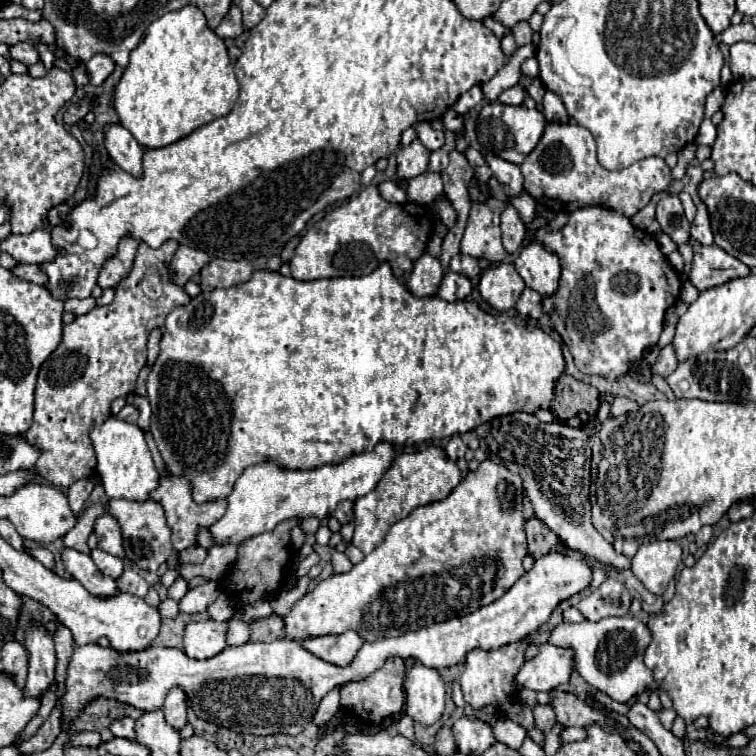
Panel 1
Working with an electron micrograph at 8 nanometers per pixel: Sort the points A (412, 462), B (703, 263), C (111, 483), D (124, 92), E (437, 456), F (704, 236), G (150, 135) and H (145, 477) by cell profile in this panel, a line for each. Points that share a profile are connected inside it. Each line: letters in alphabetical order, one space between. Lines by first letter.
A E
B
C H
D G
F

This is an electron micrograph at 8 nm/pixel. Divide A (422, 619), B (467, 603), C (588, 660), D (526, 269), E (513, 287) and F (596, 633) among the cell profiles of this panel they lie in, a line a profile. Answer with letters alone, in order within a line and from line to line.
A B
C F
D
E

